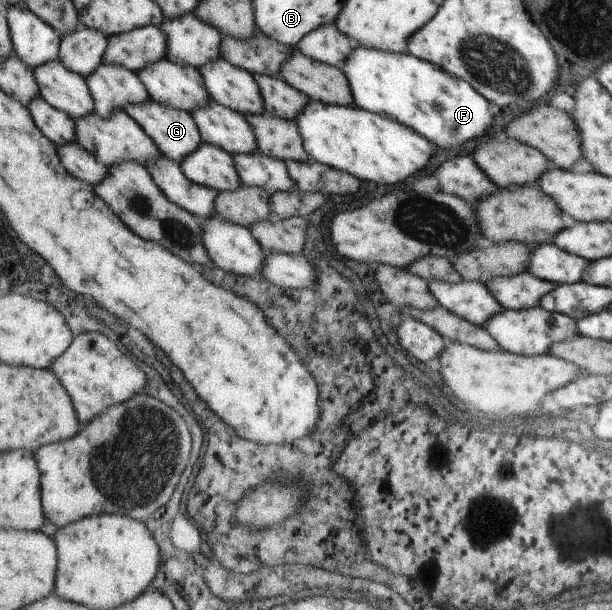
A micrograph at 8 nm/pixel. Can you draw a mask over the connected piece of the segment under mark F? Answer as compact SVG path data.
M356 47L340 70L346 73L350 82L354 104L414 128L437 147L449 149L467 139L479 137L491 125L493 117L487 109L485 97L481 97L468 81L409 52L395 53Z

